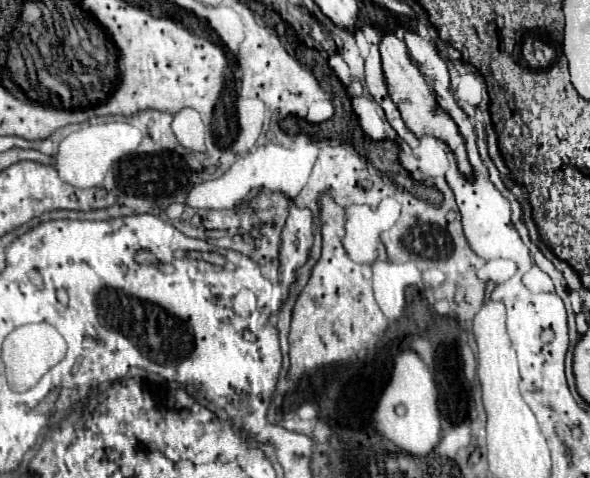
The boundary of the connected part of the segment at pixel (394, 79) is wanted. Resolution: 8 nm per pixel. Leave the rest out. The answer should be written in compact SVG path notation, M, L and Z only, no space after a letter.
M386 34L380 42L380 52L382 52L382 66L384 66L384 74L386 74L386 82L388 82L388 90L390 90L390 98L398 104L400 112L402 112L402 118L406 122L406 126L416 134L416 136L422 136L422 134L430 134L434 138L440 138L444 140L452 152L456 154L456 160L458 160L458 168L462 174L470 174L472 168L470 168L470 162L466 158L466 150L464 150L464 140L462 136L458 134L458 128L454 124L454 120L436 108L434 104L434 94L432 90L428 88L422 72L414 66L414 62L408 58L406 54L406 46L404 46L404 40L402 38L396 38L396 34Z

